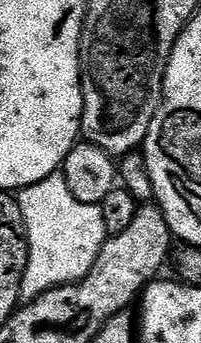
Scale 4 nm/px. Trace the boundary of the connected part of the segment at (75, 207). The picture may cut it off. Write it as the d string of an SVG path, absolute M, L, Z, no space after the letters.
M63 174L48 176L42 182L19 189L18 199L28 237L28 265L20 287L21 301L30 301L50 288L77 284L86 278L109 237L100 206L78 202L70 194Z

